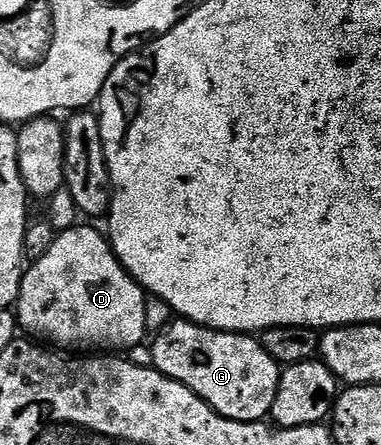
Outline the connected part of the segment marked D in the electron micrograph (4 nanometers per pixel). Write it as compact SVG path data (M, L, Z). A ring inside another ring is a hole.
M78 223L75 224L73 229L61 230L61 232L55 236L52 247L48 247L48 251L44 251L42 258L36 262L33 262L33 264L31 264L29 268L23 272L22 286L18 292L18 299L16 302L16 316L18 318L19 326L21 326L25 332L27 329L28 332L35 333L35 335L30 335L33 335L38 339L46 339L42 337L50 337L51 342L49 341L49 344L51 346L57 347L59 350L89 351L94 355L122 355L129 350L135 349L137 345L143 344L143 342L147 340L148 332L146 330L145 323L145 307L148 294L146 290L134 280L134 277L131 275L131 273L127 271L127 269L125 269L125 267L120 263L120 259L114 254L114 249L109 243L107 234L103 232L103 230L101 233L100 230L93 229L93 227L90 225L93 224Z

